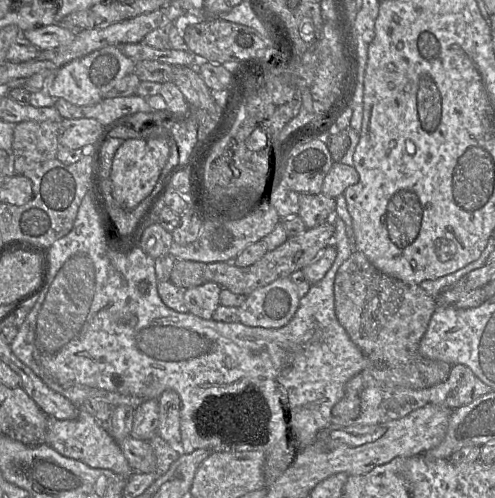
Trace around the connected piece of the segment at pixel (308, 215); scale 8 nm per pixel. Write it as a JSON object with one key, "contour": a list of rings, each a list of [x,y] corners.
{"contour":[[[322,193],[299,194],[299,216],[307,229],[314,228],[335,215],[336,200]]]}

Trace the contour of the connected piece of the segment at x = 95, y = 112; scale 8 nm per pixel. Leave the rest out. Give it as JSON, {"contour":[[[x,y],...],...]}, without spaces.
{"contour":[[[138,95],[105,98],[97,104],[82,107],[84,118],[96,119],[103,126],[108,126],[124,116],[152,111],[154,110],[147,103],[146,99]]]}

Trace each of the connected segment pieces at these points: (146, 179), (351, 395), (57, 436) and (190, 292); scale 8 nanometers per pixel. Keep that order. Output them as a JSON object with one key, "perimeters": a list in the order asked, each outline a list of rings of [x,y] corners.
{"perimeters":[[[[167,136],[125,140],[114,154],[110,173],[112,193],[117,204],[126,210],[132,210],[147,198],[154,190],[169,155],[170,145]]],[[[357,250],[351,253],[336,273],[334,301],[338,321],[368,360],[368,366],[346,383],[343,397],[332,409],[334,417],[340,415],[357,417],[362,406],[361,393],[367,386],[402,386],[421,389],[444,382],[449,377],[451,364],[425,358],[419,351],[420,341],[437,308],[437,300],[419,284],[406,283],[382,273],[372,265],[362,252]]],[[[78,407],[78,415],[75,419],[59,420],[52,416],[48,416],[45,443],[60,455],[81,461],[91,468],[111,470],[125,478],[129,478],[133,473],[118,442],[112,438],[105,425],[99,423],[92,415],[82,408]]],[[[214,282],[184,290],[184,302],[188,312],[202,319],[210,320],[220,305],[222,287]]]]}

